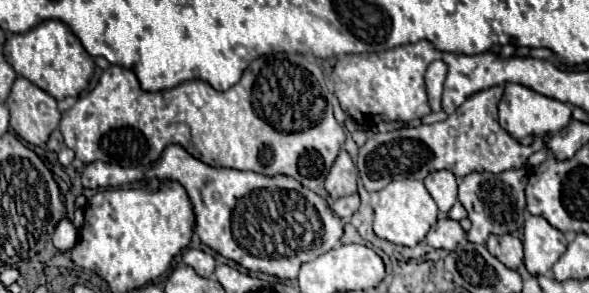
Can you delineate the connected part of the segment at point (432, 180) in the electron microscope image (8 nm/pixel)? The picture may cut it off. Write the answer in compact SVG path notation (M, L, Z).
M443 169L439 173L429 173L423 179L427 191L435 199L439 211L449 211L457 201L457 179L451 171Z

